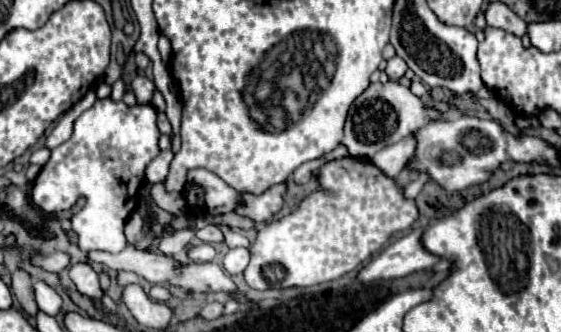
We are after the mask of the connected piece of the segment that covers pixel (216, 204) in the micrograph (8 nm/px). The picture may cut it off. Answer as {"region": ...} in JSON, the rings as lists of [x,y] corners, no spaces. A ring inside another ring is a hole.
{"region":[[[195,169],[187,175],[189,183],[197,183],[205,189],[205,201],[207,211],[211,215],[215,213],[231,213],[239,201],[239,195],[235,189],[231,189],[223,179],[215,177],[215,173],[209,173],[205,169]]]}

